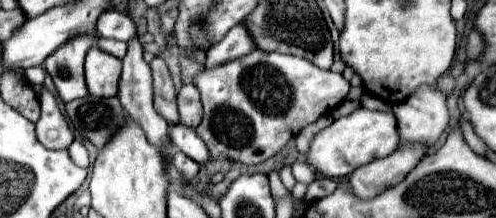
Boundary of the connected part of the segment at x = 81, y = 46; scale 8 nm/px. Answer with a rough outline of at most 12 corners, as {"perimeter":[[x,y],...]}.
{"perimeter":[[79,34],[43,66],[63,102],[87,96],[83,62],[97,42]]}

